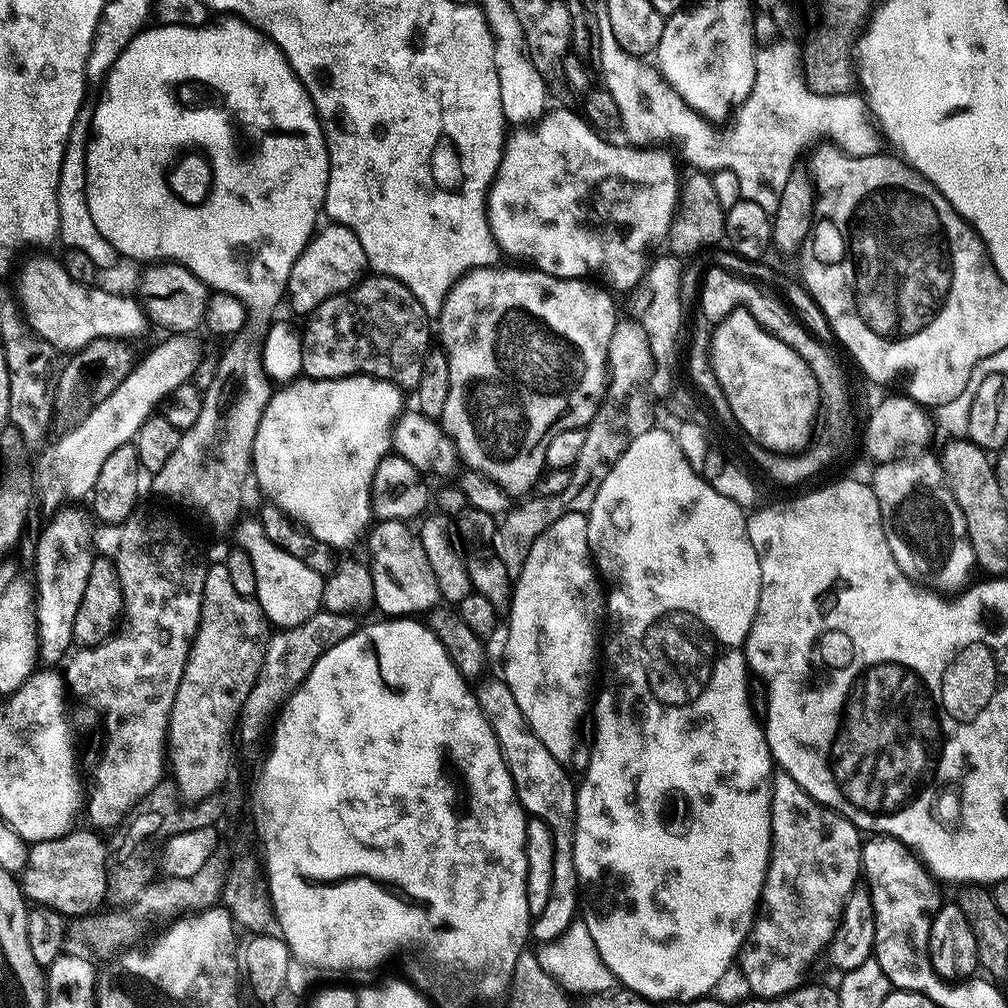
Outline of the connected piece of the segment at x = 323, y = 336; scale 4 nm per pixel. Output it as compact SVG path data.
M396 279L390 282L389 292L371 294L341 294L326 298L307 317L308 329L302 333L302 368L309 377L322 380L335 380L338 376L375 376L377 380L386 380L397 389L414 390L422 382L424 361L428 359L429 313L414 298L414 294L405 286L396 286Z

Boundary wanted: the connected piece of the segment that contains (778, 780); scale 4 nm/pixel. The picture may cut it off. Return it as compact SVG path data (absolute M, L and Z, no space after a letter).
M783 770L773 771L770 777L770 800L772 809L772 854L768 858L768 870L764 875L764 888L762 891L762 912L764 908L764 916L757 915L755 917L744 943L738 949L738 968L740 964L740 972L744 975L745 982L756 991L753 993L760 998L785 995L805 979L805 977L803 978L804 971L815 962L816 955L820 951L823 953L831 945L832 937L836 935L836 928L840 924L840 917L844 915L844 909L848 906L850 894L858 887L859 880L856 879L859 876L861 879L862 876L862 832L851 820L847 820L845 816L840 815L837 809L826 808L823 804L819 804L812 795L802 790L802 786L798 786L798 782L794 782L794 778L790 778L790 774L786 774Z

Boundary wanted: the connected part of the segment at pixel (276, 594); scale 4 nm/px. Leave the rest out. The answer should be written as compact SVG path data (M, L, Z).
M259 519L243 520L235 525L236 540L240 543L237 545L239 551L248 555L254 566L255 599L269 621L273 625L280 624L276 626L291 626L300 624L303 620L310 619L314 613L321 611L324 604L325 581L321 572L311 568L307 559L293 556L287 549L274 543L264 533L264 525Z

